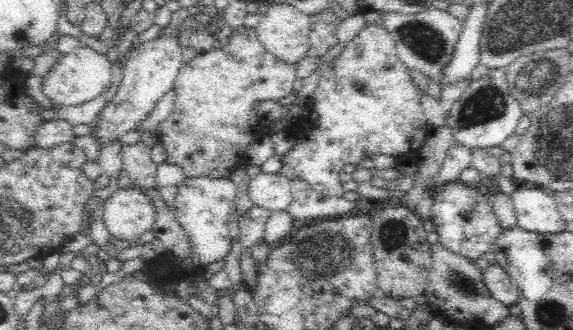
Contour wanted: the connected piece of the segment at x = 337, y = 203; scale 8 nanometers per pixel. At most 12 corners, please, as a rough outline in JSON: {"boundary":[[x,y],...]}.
{"boundary":[[294,177],[285,211],[297,223],[341,216],[355,203],[326,197]]}

